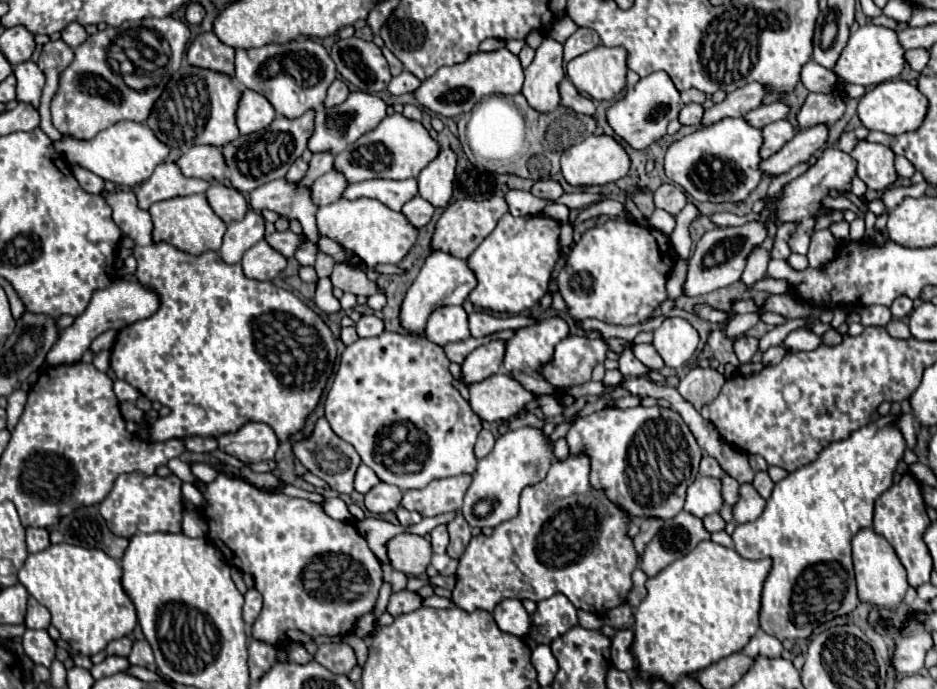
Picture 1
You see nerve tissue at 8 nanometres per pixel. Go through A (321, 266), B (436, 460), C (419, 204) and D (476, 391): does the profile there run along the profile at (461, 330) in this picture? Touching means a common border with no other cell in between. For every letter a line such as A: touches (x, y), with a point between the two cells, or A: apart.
A: apart
B: touches (431, 341)
C: apart
D: apart

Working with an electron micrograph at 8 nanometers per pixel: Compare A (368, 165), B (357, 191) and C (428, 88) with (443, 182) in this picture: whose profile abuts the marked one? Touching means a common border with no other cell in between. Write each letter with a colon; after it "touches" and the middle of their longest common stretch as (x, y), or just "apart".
A: touches (429, 163)
B: touches (417, 185)
C: apart

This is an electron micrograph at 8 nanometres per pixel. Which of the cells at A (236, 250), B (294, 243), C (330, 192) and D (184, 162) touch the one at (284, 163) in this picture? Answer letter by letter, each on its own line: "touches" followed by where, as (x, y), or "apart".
A: apart
B: apart
C: apart
D: touches (225, 160)

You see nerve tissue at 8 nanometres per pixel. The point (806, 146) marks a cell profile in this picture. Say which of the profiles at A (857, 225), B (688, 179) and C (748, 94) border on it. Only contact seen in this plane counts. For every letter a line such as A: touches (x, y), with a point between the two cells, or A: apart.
A: apart
B: touches (763, 168)
C: apart

